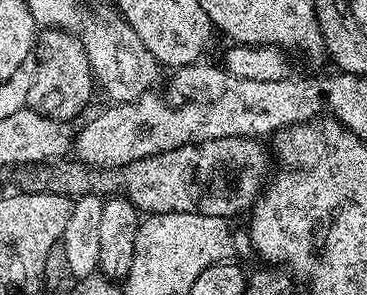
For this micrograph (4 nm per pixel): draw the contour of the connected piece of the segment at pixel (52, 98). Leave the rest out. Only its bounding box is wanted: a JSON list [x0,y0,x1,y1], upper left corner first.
[28,28,96,122]

